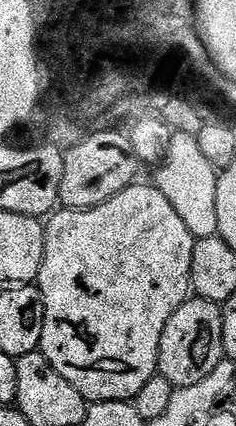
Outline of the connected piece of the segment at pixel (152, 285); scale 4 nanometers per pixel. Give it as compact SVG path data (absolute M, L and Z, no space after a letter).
M134 183L127 186L119 195L107 199L99 207L90 209L67 209L58 208L56 212L48 218L45 225L45 250L43 251L43 263L35 282L43 295L43 307L45 308L45 318L43 319L43 339L41 340L40 352L45 354L45 358L75 387L86 399L86 402L95 401L127 401L132 402L133 398L143 391L143 386L147 379L158 376L157 360L159 359L159 339L163 339L163 327L167 327L167 319L179 311L179 307L191 296L191 286L189 276L191 275L191 251L193 250L193 237L191 231L187 229L179 214L167 201L163 192L157 189L153 183L141 185Z

